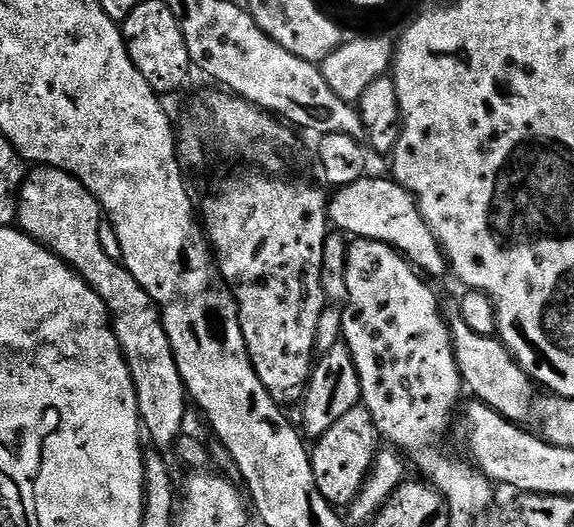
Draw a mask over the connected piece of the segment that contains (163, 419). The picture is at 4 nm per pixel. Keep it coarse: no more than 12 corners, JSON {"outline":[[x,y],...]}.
{"outline":[[35,165],[18,226],[101,297],[146,438],[167,453],[189,396],[158,305],[101,249],[105,216]]}

